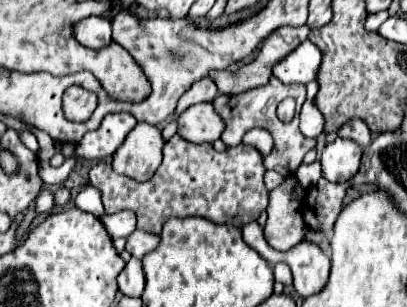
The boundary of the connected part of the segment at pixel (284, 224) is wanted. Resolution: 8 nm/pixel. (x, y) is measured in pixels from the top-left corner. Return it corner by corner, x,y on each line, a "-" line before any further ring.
288,177
282,181
282,185
278,185
276,189
270,191
270,203
268,203
268,221
264,225
264,239
266,243
276,249
276,251
288,251
290,247
294,247
296,243
304,241
308,227
304,225
304,217
300,217
300,203
296,199
292,199
292,189
296,185
294,177

